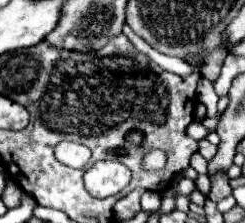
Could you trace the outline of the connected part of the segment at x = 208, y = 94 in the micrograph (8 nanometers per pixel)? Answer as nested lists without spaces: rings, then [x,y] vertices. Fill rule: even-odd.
[[[201,77],[199,87],[197,87],[197,97],[199,101],[207,107],[207,117],[215,117],[217,115],[217,93],[213,89],[213,83],[207,81],[205,77]]]

